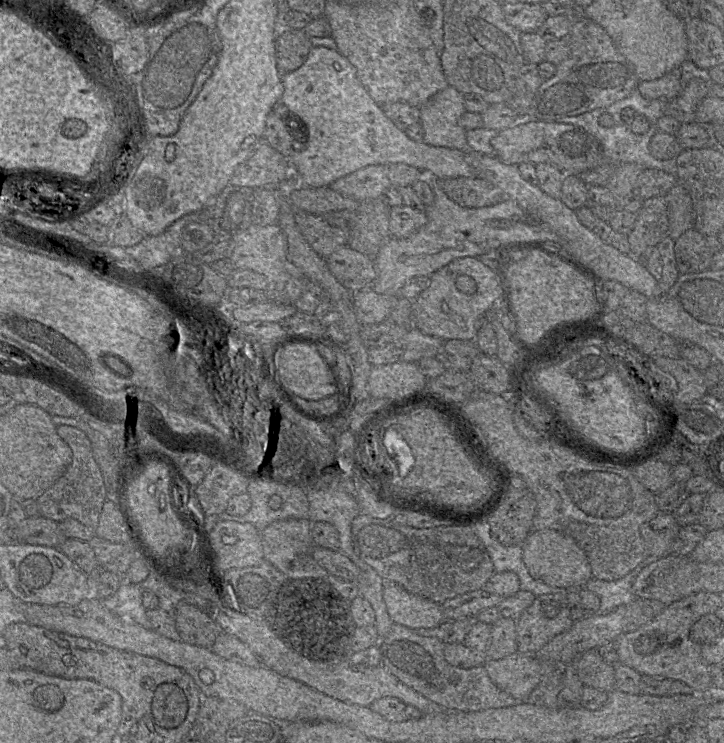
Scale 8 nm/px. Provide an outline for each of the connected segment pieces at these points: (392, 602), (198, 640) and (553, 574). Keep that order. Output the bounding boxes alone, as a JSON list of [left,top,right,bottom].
[[383,581,445,630],[174,601,221,648],[522,529,592,588]]

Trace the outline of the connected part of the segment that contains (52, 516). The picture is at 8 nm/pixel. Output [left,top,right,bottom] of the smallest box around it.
[36,426,107,531]

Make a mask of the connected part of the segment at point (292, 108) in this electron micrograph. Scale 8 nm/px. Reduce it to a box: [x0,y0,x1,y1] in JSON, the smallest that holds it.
[281,46,475,188]

